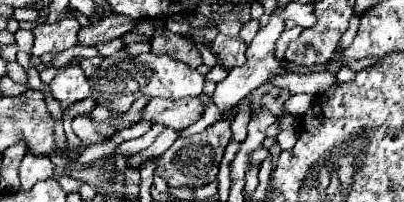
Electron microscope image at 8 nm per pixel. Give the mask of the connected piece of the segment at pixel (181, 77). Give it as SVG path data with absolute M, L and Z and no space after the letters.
M122 50L102 58L102 64L96 68L96 72L88 78L92 94L90 98L94 100L96 106L104 106L112 114L124 114L130 110L134 100L138 96L148 96L148 98L186 98L186 96L200 96L204 90L204 76L190 68L188 64L174 60L170 56L156 56L156 54L138 54L138 56L128 56Z

